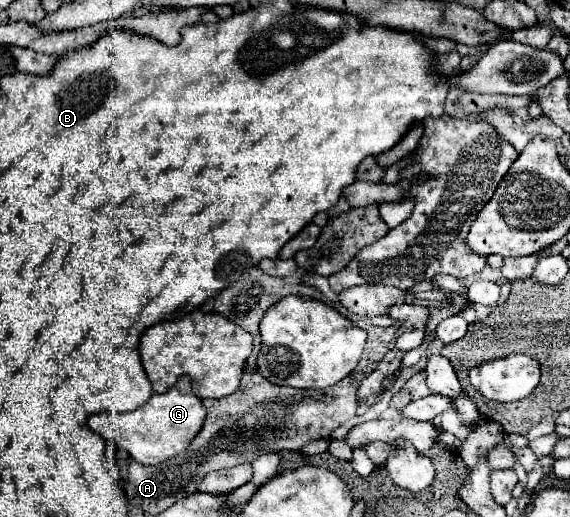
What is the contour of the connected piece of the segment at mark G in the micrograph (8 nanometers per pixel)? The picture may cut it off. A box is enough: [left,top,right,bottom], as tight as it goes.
[89,376,205,466]

